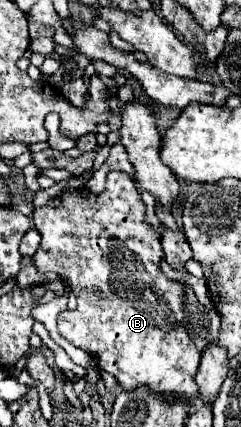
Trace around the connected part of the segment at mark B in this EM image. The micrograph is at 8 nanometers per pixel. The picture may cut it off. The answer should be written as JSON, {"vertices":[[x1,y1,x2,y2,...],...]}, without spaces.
{"vertices":[[109,172,105,190,93,194,91,190,73,188,57,194,45,206,33,210,33,224,41,234,39,250,33,254,33,262,39,272,57,272,77,296,77,308,73,312,59,314,59,332,73,346,99,356,99,364,105,372,113,374,125,388,149,386,155,392,173,398,197,398,195,372,201,360,199,350,183,328,183,288,179,282,165,278,159,270,163,256,159,234,143,224,145,204,125,172]]}

